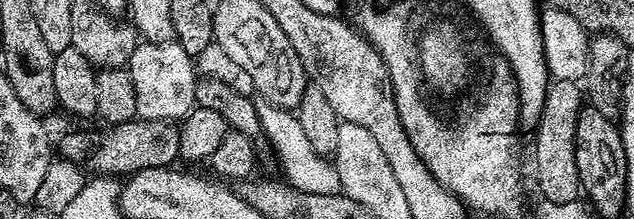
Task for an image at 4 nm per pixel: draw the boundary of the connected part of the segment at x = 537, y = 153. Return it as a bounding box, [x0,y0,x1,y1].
[533,80,583,202]

